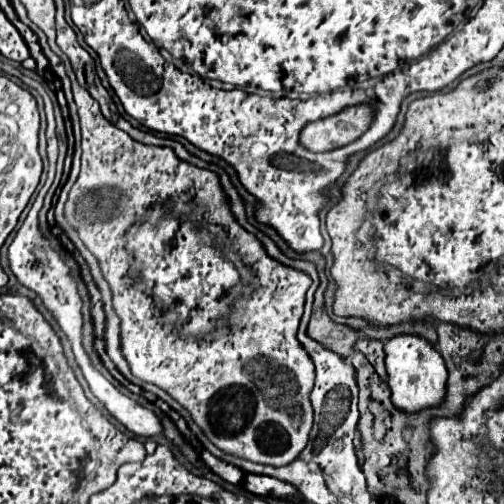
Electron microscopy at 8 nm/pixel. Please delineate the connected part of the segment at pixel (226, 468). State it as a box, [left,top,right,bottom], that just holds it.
[198,447,246,485]

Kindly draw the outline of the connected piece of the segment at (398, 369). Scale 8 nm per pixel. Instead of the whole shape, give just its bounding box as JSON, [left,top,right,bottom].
[384,335,448,413]

